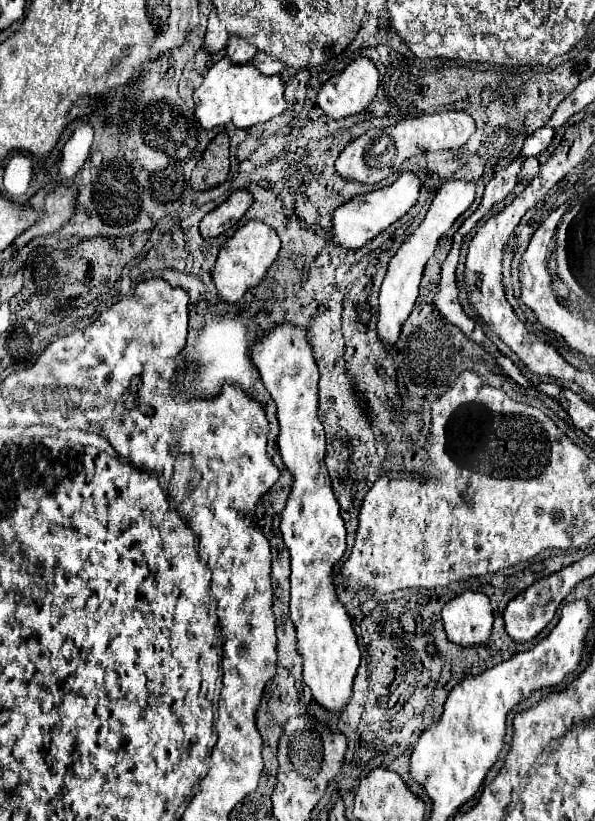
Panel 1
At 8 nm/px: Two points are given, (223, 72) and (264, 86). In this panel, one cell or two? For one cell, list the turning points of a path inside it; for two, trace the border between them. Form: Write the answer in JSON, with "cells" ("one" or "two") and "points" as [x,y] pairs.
{"cells":"one","points":[[225,76]]}

